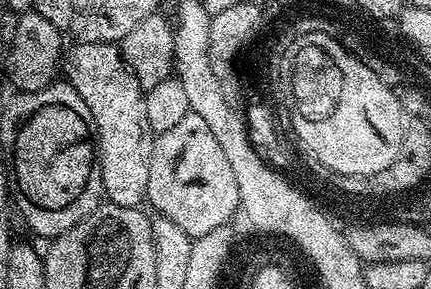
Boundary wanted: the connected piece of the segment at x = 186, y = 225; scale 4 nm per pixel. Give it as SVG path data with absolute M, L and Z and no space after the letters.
M187 113L177 127L158 134L153 143L153 159L149 167L149 183L147 184L146 204L155 208L154 212L165 219L173 219L181 231L185 231L192 239L201 235L209 235L209 231L224 228L234 213L239 209L236 176L229 167L228 157L221 151L216 136L209 131L209 125L195 113Z

